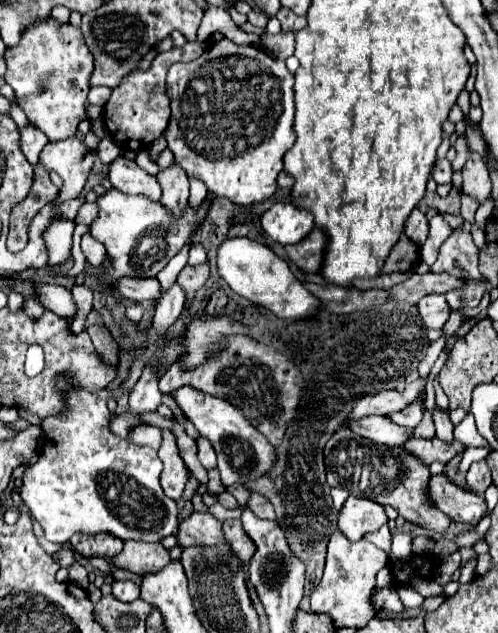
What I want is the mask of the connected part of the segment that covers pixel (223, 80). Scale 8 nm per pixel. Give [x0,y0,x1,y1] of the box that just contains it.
[164,37,296,205]

